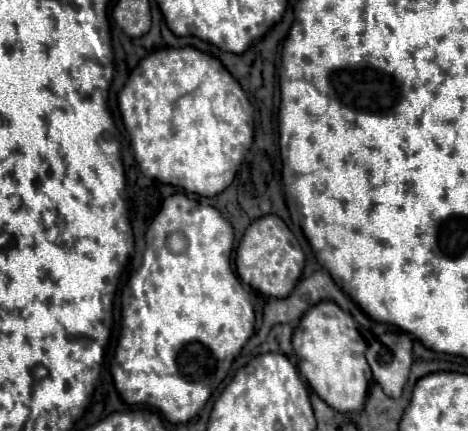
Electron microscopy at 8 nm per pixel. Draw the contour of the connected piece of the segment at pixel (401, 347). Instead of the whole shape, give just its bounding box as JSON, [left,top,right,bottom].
[366,330,412,398]

